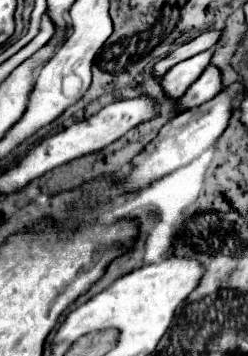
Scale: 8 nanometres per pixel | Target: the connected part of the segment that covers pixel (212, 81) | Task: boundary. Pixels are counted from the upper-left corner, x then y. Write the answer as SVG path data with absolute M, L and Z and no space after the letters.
M208 65L204 73L198 77L198 81L194 81L188 87L188 91L178 99L178 109L186 111L206 103L208 99L220 93L220 87L222 87L222 71L214 65Z

